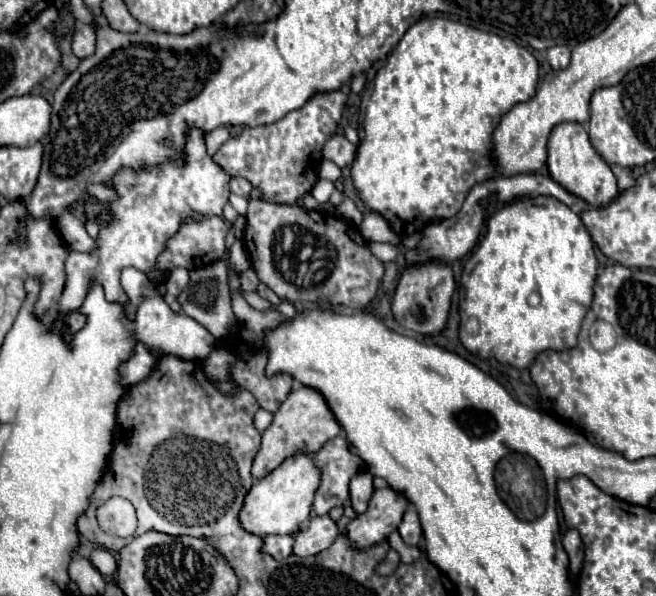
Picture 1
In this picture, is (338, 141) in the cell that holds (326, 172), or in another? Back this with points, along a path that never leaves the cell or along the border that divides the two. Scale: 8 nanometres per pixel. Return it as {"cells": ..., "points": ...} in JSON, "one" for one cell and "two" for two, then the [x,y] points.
{"cells":"two","points":[[321,159],[333,161],[338,167],[341,167],[344,170]]}

